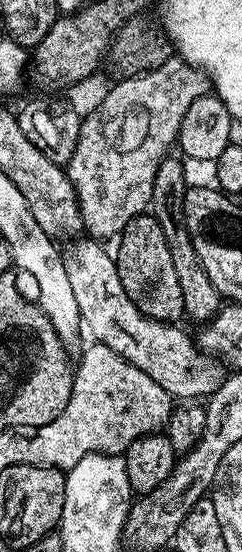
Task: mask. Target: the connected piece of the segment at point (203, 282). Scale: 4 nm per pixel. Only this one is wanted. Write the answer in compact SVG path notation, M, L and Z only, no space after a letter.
M174 156L161 160L157 168L157 176L153 176L153 192L149 213L152 218L161 224L161 232L165 232L165 240L169 244L169 256L173 256L173 268L177 271L177 280L180 281L184 315L198 324L205 324L214 318L219 309L222 309L223 299L209 280L208 273L201 268L201 260L197 260L197 252L191 243L189 228L185 228L185 192L189 185L187 174L183 171L184 163Z

